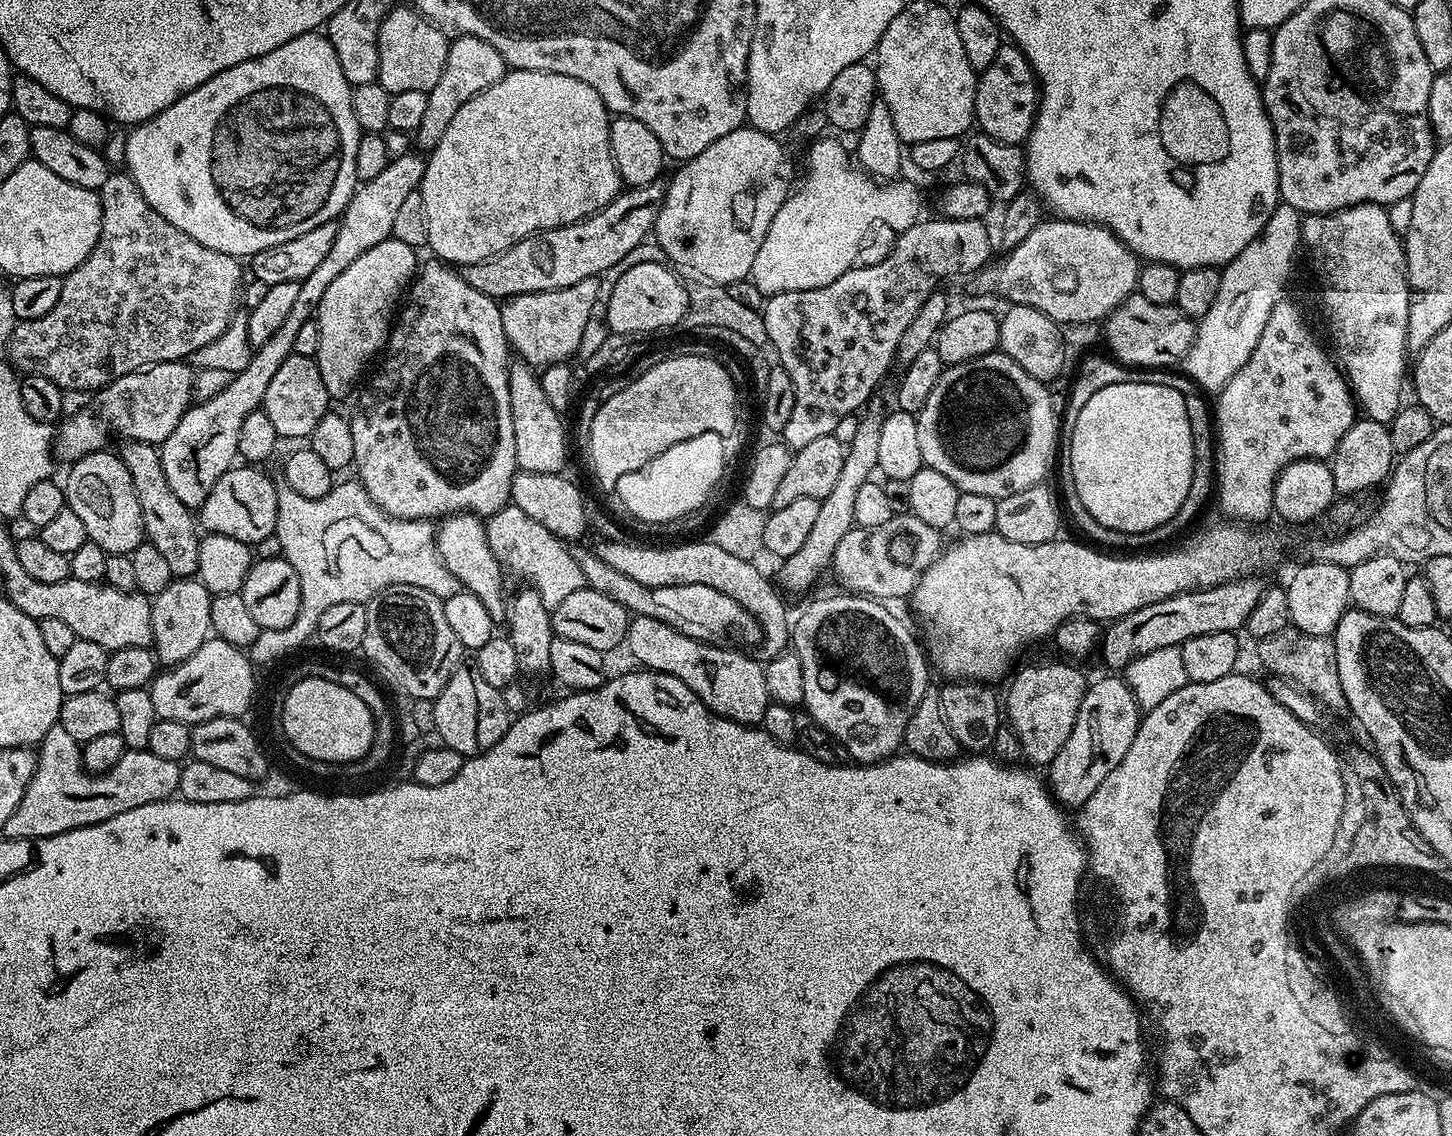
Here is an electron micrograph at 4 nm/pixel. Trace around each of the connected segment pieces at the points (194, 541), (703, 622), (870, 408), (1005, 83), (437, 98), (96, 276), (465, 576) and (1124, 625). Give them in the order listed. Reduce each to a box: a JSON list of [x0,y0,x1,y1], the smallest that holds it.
[[118,440,198,578],[569,542,760,642],[778,394,888,593],[975,42,1040,145],[414,36,506,154],[6,171,242,394],[436,513,508,625],[1098,575,1265,670]]

